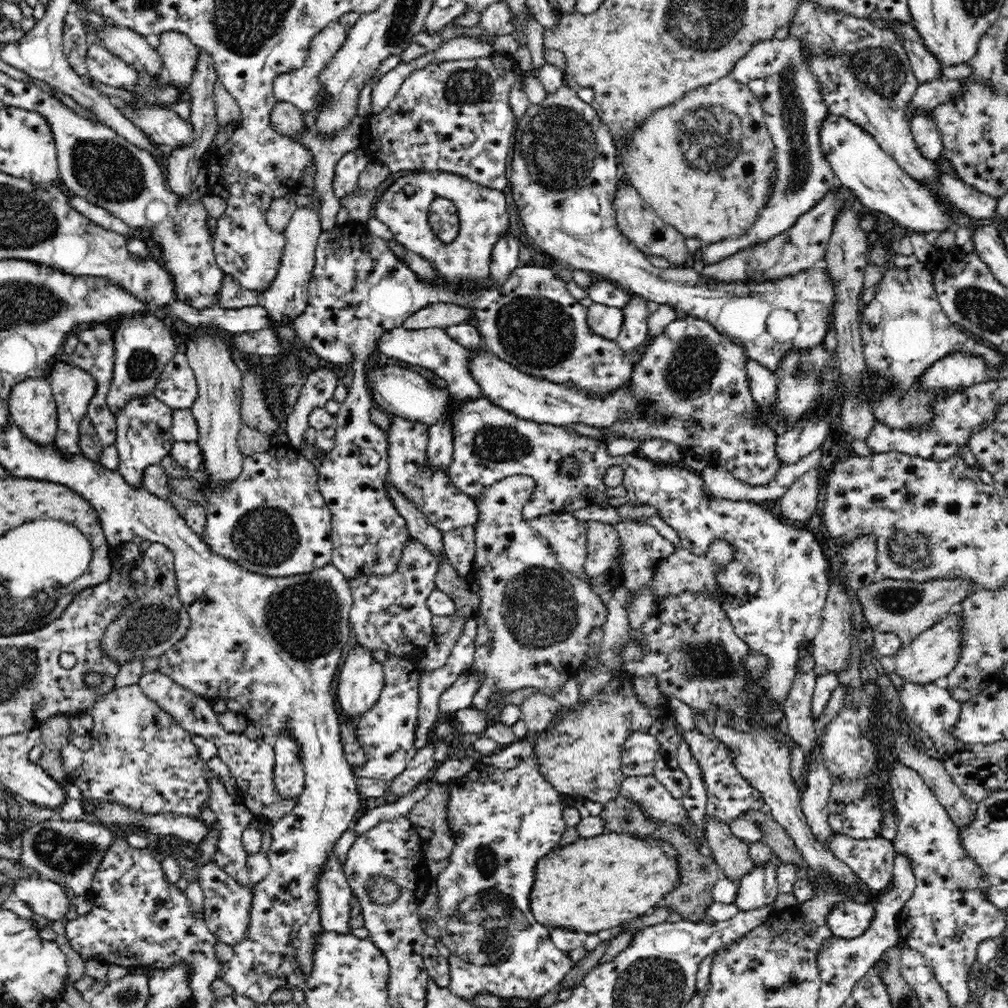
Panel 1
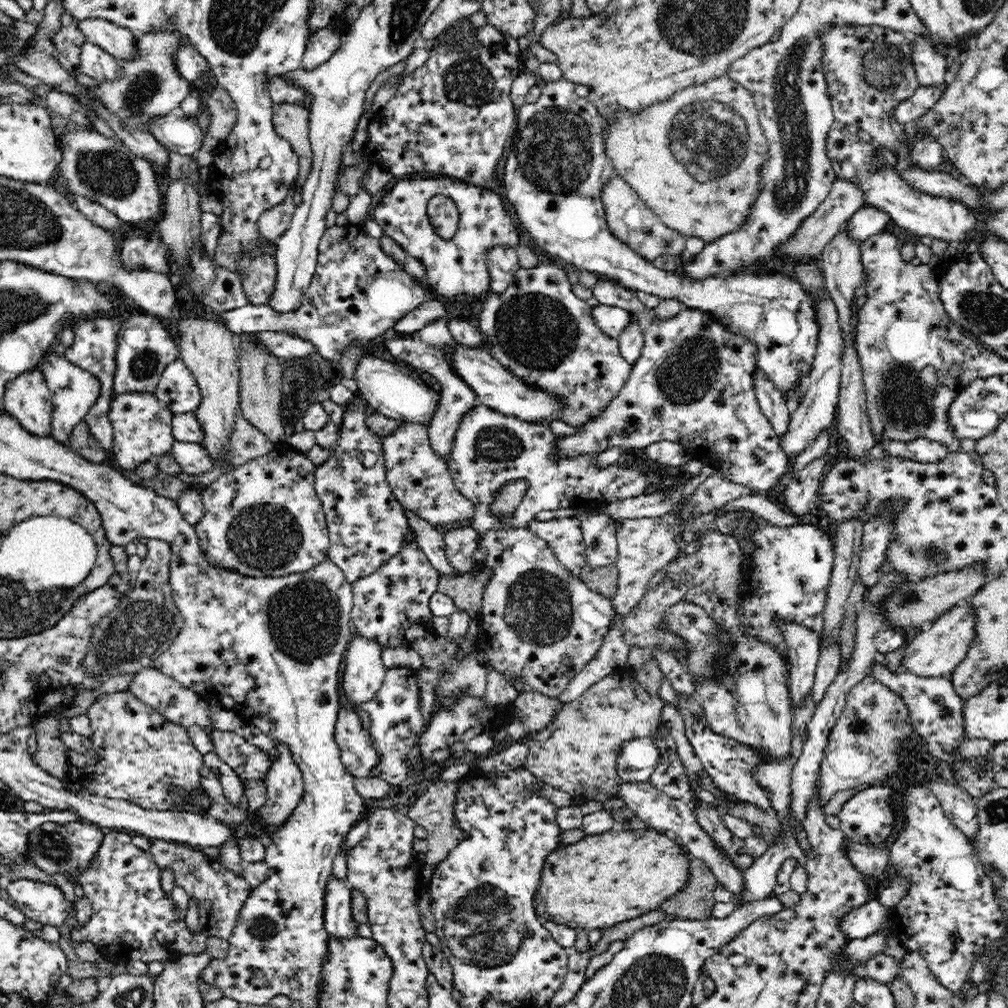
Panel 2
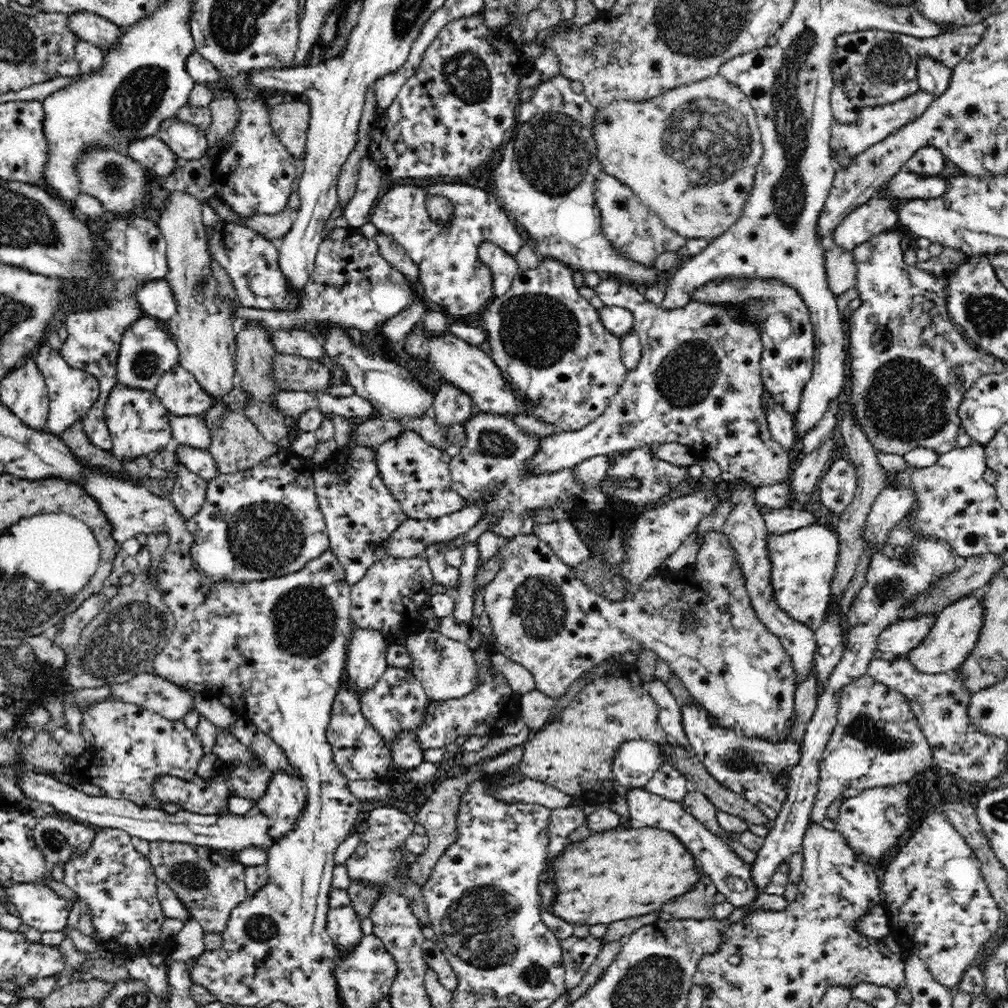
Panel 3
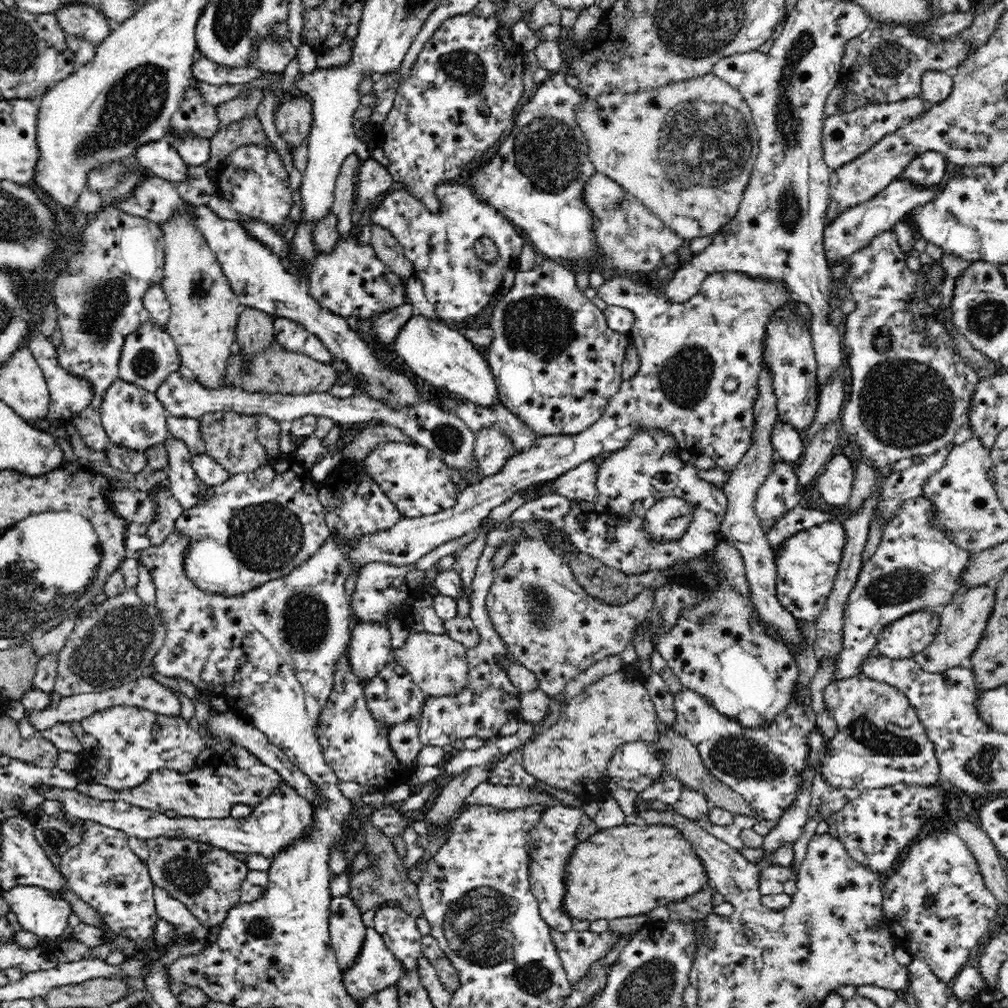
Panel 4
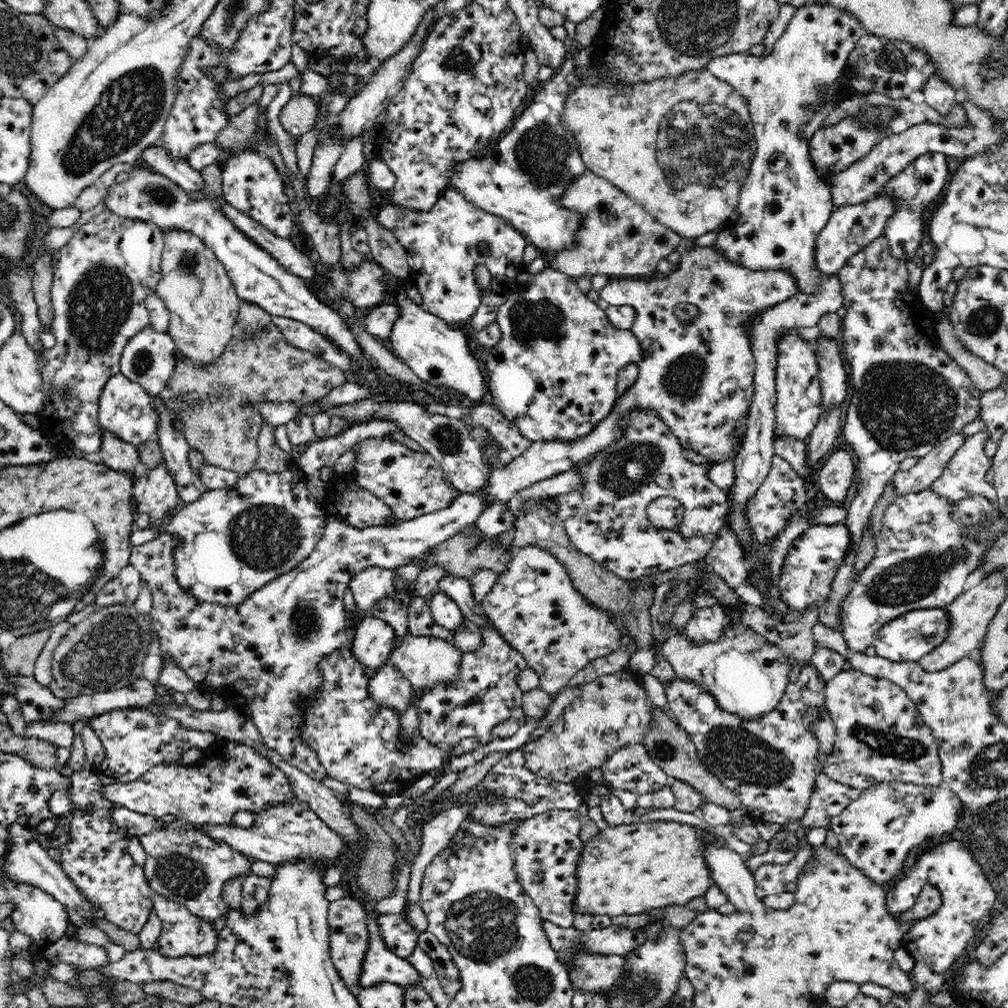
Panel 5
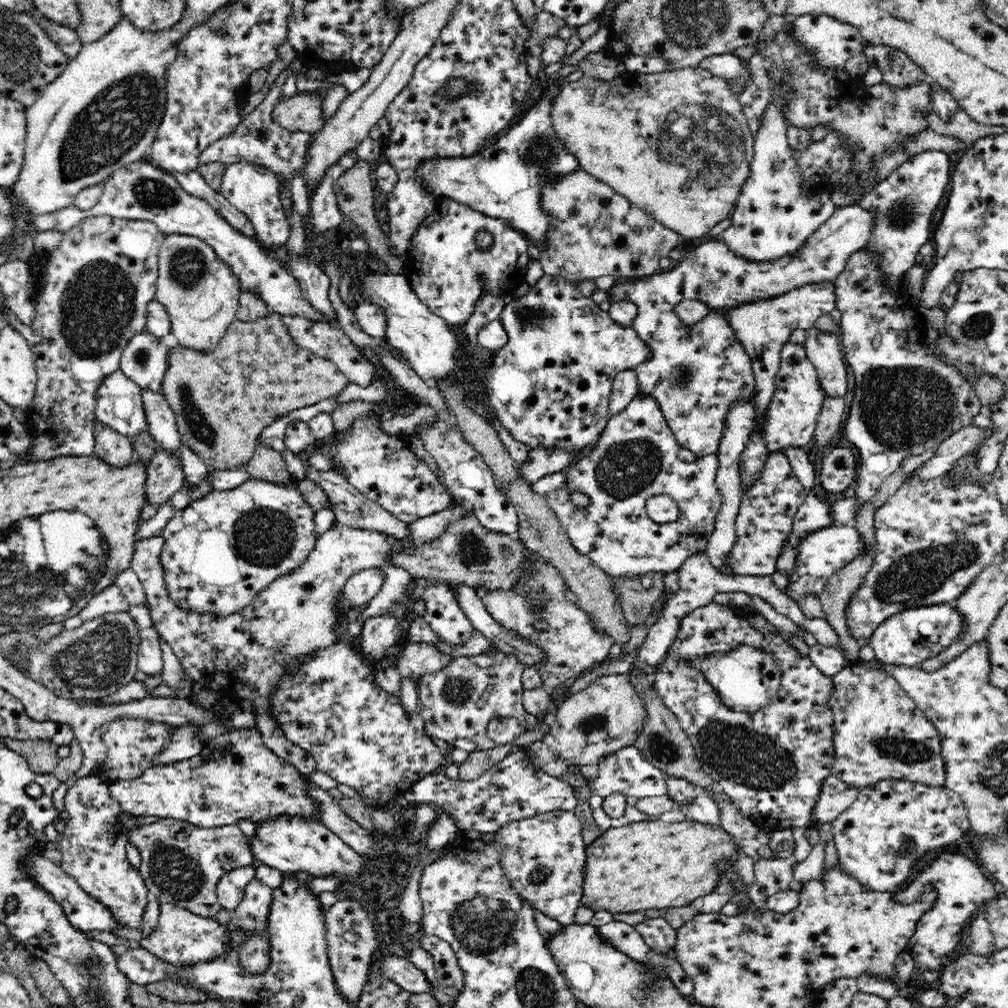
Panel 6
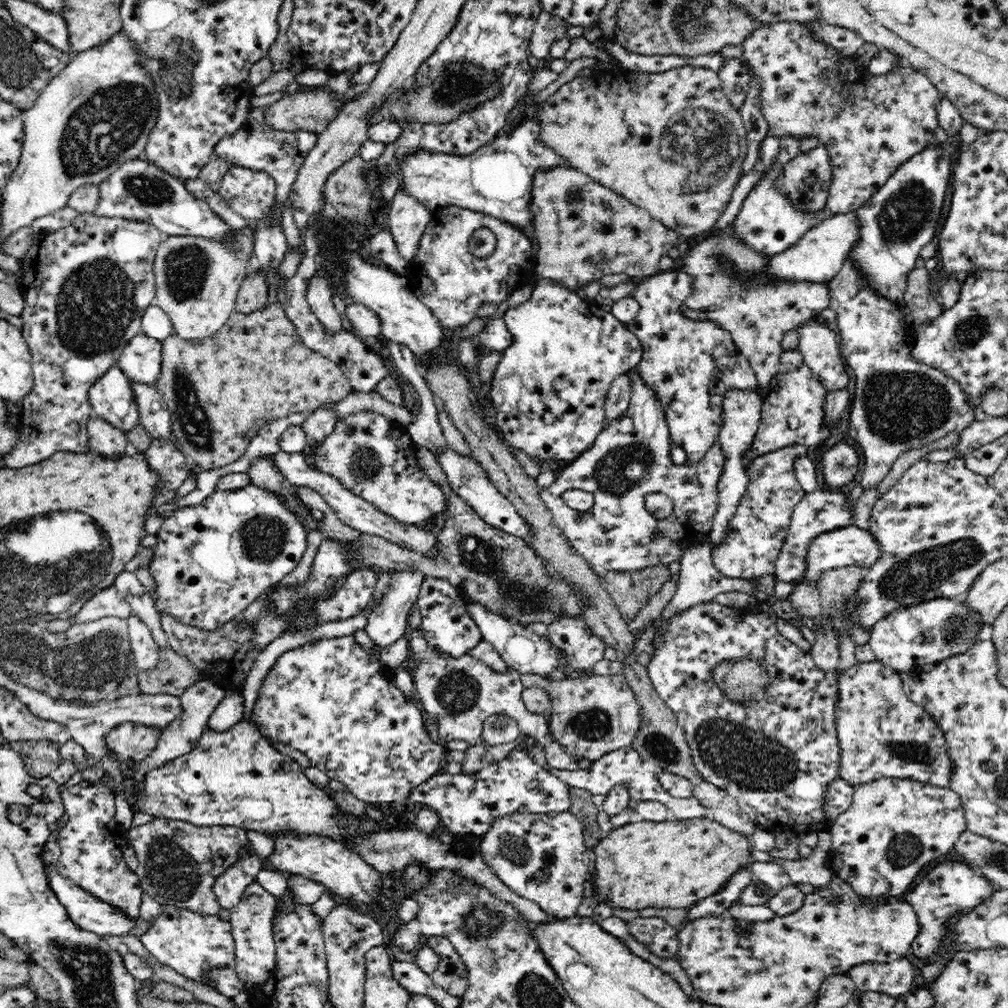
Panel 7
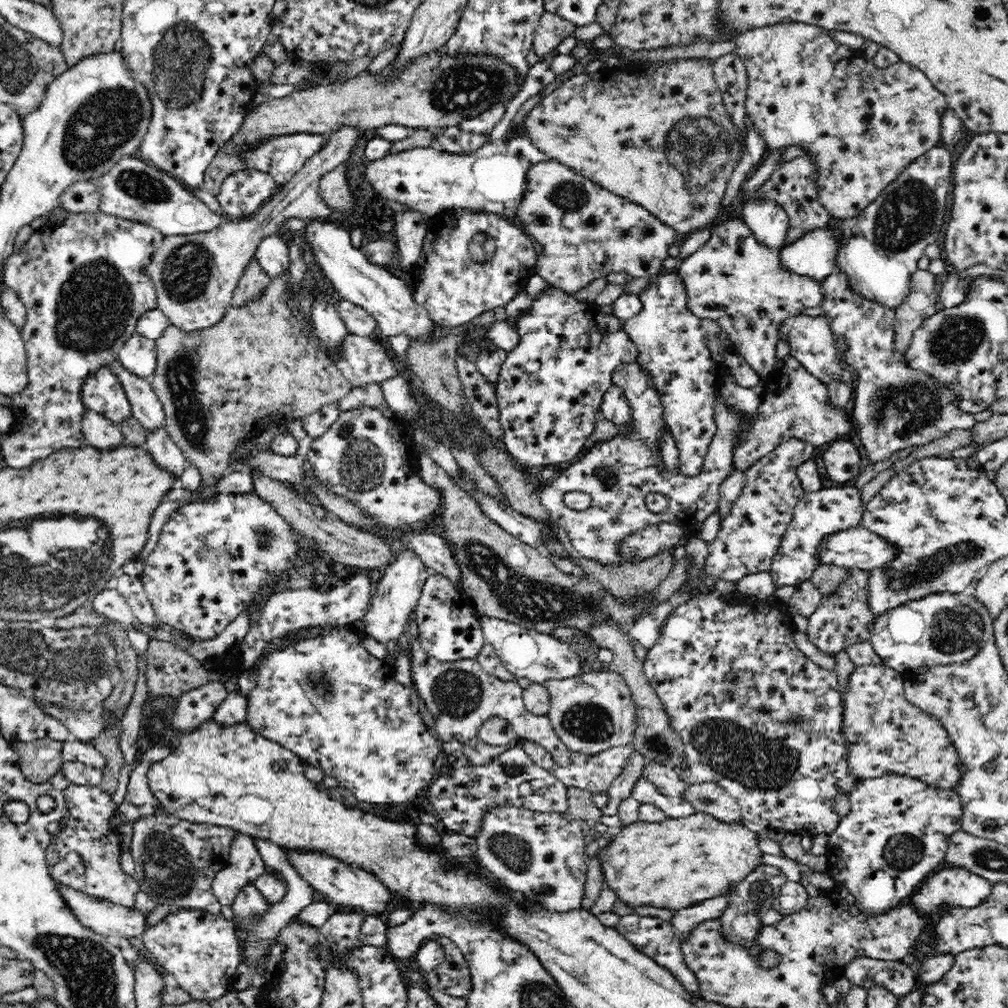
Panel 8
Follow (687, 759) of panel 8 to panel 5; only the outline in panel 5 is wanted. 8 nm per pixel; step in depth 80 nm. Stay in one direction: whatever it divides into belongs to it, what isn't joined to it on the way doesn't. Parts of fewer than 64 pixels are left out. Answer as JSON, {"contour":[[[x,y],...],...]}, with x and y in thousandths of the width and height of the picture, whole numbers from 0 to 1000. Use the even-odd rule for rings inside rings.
{"contour":[[[711,599],[690,605],[679,623],[680,629],[692,641],[698,637],[712,637],[722,619],[724,612],[718,608],[718,603]],[[788,656],[774,698],[746,714],[714,702],[709,690],[688,675],[671,673],[661,681],[661,690],[669,714],[683,728],[696,758],[735,794],[746,815],[777,818],[796,813],[810,769],[819,756],[809,722],[810,716],[815,716],[813,706],[819,704],[819,683],[820,677],[806,659],[794,662]]]}

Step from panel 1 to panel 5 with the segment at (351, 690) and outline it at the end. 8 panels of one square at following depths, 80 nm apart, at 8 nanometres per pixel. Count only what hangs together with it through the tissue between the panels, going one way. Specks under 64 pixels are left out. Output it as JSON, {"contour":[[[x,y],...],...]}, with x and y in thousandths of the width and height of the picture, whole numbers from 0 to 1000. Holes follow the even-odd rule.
{"contour":[[[359,610],[352,625],[348,646],[364,668],[369,669],[386,656],[394,640],[393,625],[383,615],[366,610]]]}

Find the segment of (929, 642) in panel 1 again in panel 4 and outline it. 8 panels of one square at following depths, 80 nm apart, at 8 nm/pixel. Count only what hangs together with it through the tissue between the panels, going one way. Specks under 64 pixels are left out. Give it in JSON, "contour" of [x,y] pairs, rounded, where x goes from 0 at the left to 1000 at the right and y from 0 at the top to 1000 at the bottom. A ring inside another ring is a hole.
{"contour":[[[970,580],[958,584],[958,589],[950,589],[950,593],[943,599],[939,599],[937,607],[933,609],[932,630],[925,635],[923,641],[913,646],[911,650],[907,650],[906,655],[913,664],[918,667],[935,668],[962,654],[979,623],[980,614],[986,607],[986,599],[988,599],[986,585],[982,581]]]}

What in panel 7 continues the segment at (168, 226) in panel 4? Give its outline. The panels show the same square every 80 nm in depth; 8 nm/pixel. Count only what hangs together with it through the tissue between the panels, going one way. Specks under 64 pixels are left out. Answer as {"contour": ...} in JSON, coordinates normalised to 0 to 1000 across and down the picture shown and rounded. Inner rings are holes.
{"contour":[[[250,223],[229,226],[223,235],[168,234],[158,242],[152,263],[154,296],[151,302],[161,306],[171,318],[173,330],[179,334],[195,337],[214,329],[233,310],[235,290],[245,274],[253,252],[254,227]]]}

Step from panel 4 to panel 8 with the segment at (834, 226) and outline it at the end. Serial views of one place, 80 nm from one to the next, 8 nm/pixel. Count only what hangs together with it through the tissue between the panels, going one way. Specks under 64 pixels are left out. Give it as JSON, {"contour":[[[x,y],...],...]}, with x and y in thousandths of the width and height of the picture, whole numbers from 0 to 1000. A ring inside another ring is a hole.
{"contour":[[[821,223],[805,228],[798,232],[797,235],[792,236],[787,241],[782,241],[775,247],[774,263],[782,270],[802,274],[813,281],[819,274],[829,270],[830,251],[833,249],[829,238],[829,233],[825,233]],[[660,269],[655,273],[650,273],[645,282],[632,293],[637,301],[636,309],[625,317],[618,318],[618,326],[631,342],[631,359],[647,374],[647,379],[655,390],[659,421],[667,430],[675,447],[674,466],[679,471],[693,471],[702,443],[710,431],[708,403],[710,403],[710,396],[713,395],[714,390],[713,384],[709,380],[707,363],[716,358],[721,363],[723,371],[730,377],[730,381],[736,385],[748,385],[755,378],[755,374],[728,345],[728,341],[722,337],[722,333],[710,318],[688,313],[685,307],[681,306],[681,285],[673,270]]]}

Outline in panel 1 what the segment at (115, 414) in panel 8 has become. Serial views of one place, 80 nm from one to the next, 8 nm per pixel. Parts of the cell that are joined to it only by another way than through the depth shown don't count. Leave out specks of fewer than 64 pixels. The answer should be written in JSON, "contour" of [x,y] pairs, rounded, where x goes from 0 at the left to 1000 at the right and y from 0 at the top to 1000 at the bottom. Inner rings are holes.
{"contour":[[[150,392],[129,395],[112,411],[115,416],[114,442],[119,455],[116,467],[134,484],[141,483],[141,472],[145,463],[159,460],[174,439],[169,427],[171,410],[169,404]]]}

